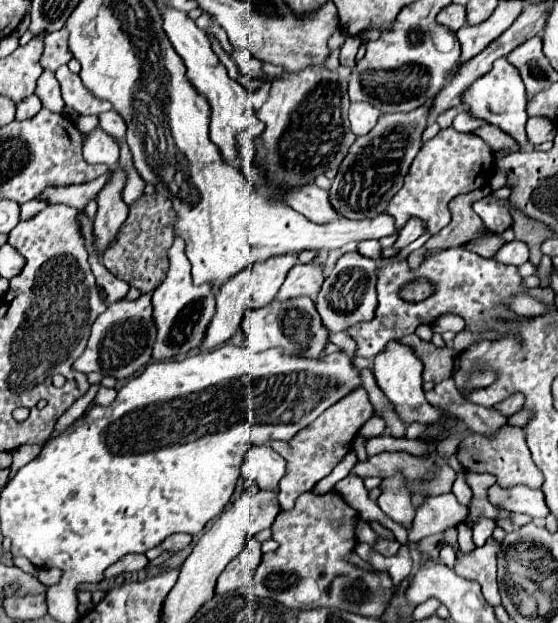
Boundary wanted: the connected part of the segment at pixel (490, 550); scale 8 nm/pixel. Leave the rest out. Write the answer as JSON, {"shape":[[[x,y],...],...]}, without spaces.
{"shape":[[[489,536],[483,546],[473,548],[471,552],[457,552],[457,564],[455,564],[455,572],[459,576],[481,584],[485,600],[491,606],[501,604],[501,596],[499,596],[497,580],[495,580],[499,548],[501,548],[501,542]]]}

